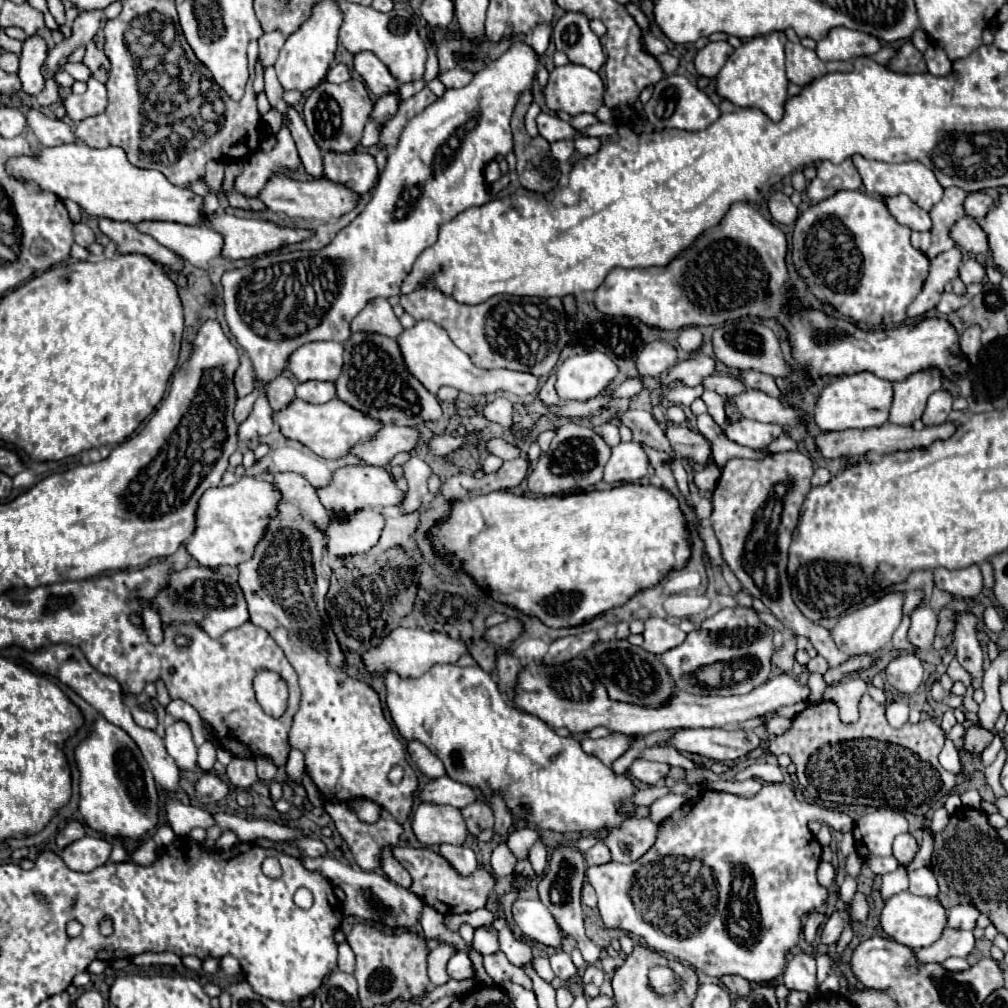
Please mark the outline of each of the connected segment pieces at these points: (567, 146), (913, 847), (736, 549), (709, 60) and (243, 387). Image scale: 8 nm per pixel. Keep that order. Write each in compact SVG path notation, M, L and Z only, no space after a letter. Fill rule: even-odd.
M564 139L564 141L554 141L550 145L552 149L552 157L558 161L568 161L574 153L574 141L572 139Z
M904 833L904 835L896 837L896 841L894 841L894 857L898 859L900 865L906 867L914 859L916 851L918 851L918 843L910 833Z
M800 451L774 453L764 459L732 459L726 463L718 485L712 493L712 529L722 549L722 559L730 567L730 571L738 577L742 587L746 587L756 599L760 599L772 615L782 621L786 629L794 635L802 635L810 639L816 651L830 663L830 667L842 665L848 657L836 649L830 639L830 631L820 627L818 623L802 617L800 609L794 605L790 597L790 585L786 577L786 561L788 561L788 545L792 541L792 531L798 525L798 513L806 493L810 491L810 477L814 473L812 461L808 455ZM776 485L784 485L786 493L778 495ZM780 499L780 521L774 529L766 521L766 509L772 507Z
M728 41L708 43L704 49L698 51L694 59L694 67L704 77L716 77L722 65L726 63L726 59L730 57L730 53L734 53L734 47Z
M248 355L240 357L240 365L234 375L234 385L236 385L238 397L244 397L254 391L254 371L252 371L252 361L248 359Z

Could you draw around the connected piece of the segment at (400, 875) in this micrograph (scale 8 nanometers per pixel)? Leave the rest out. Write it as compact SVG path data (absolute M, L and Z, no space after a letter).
M384 851L382 869L384 869L384 873L386 873L394 883L398 883L398 885L402 885L402 887L410 887L410 885L412 885L410 873L392 857L390 851Z

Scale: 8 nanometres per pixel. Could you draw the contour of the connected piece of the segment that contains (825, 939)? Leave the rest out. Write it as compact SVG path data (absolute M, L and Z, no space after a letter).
M836 911L824 924L820 937L821 943L826 945L836 943L840 933L842 933L842 929L844 929L844 925L846 925L846 921L848 921L848 913L846 911Z

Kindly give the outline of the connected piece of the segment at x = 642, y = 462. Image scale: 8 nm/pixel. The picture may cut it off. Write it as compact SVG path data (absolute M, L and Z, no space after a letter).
M636 441L612 447L612 457L604 469L606 483L634 483L646 475L648 455Z

